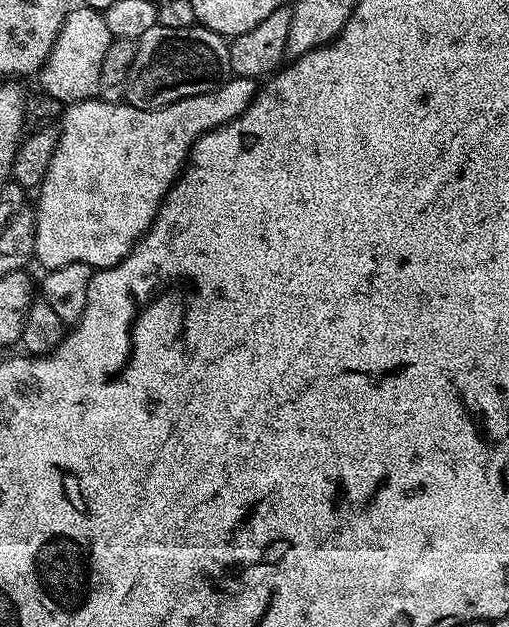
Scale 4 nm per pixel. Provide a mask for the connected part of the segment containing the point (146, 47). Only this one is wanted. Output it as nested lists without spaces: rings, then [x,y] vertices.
[[[158,25],[147,29],[147,33],[137,40],[137,52],[127,77],[124,102],[139,111],[159,109],[175,101],[183,101],[183,97],[216,91],[229,74],[226,36],[200,25],[187,29],[167,29]]]

